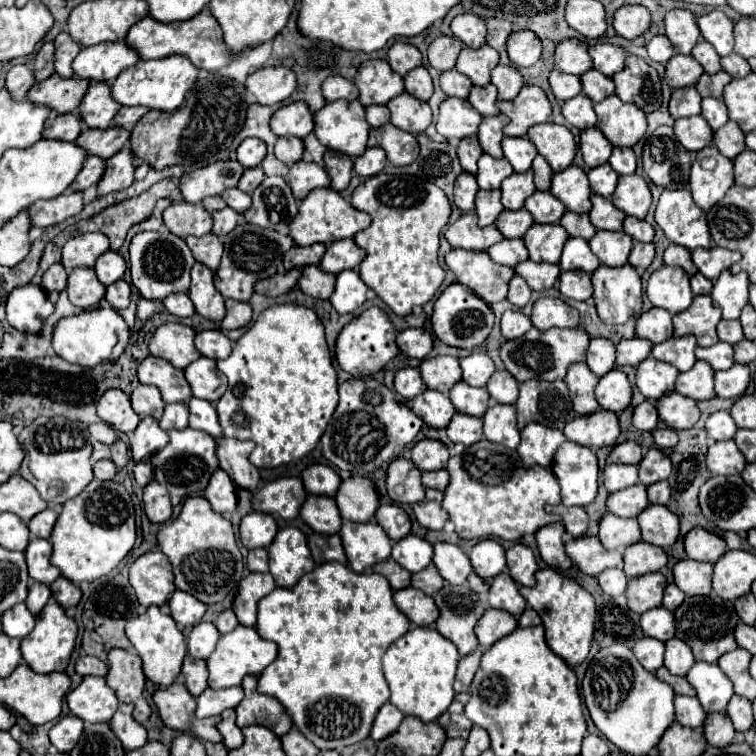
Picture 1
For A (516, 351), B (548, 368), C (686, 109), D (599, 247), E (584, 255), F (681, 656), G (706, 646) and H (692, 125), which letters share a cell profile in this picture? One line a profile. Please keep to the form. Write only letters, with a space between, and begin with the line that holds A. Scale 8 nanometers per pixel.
A B
C
D
E
F
G
H

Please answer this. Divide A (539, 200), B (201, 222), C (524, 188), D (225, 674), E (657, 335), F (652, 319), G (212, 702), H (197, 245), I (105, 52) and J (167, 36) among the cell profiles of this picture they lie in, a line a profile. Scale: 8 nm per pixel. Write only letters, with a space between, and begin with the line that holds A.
A
B
C
D
E F
G
H
I
J

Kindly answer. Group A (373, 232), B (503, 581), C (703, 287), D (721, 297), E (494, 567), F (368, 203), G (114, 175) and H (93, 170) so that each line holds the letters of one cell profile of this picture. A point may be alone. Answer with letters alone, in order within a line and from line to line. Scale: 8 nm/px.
A F
B
C
D
E
G
H

